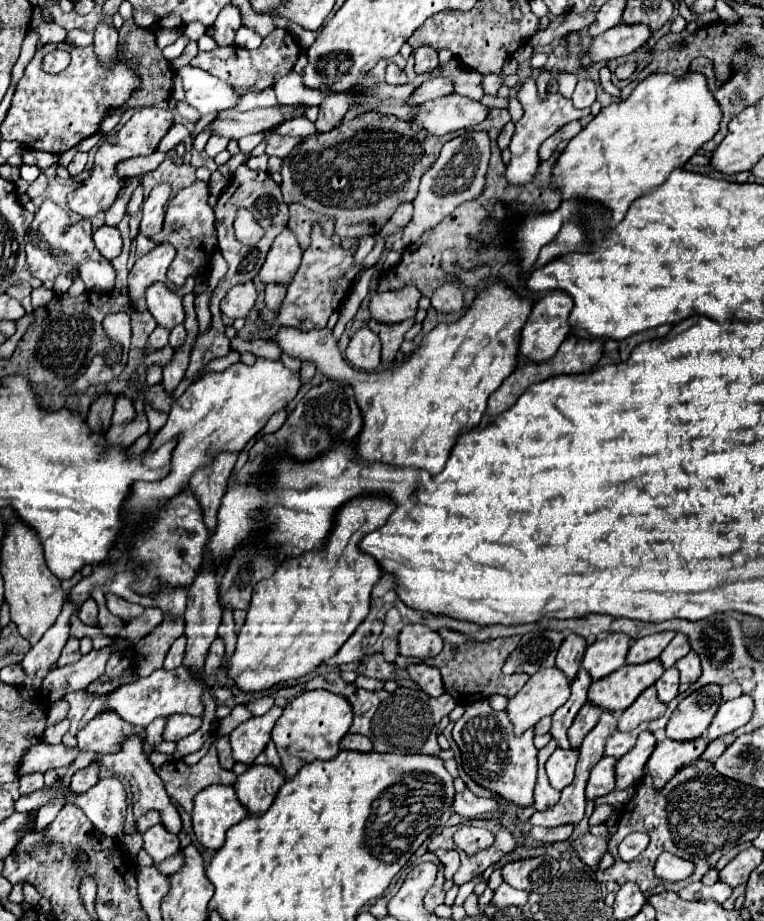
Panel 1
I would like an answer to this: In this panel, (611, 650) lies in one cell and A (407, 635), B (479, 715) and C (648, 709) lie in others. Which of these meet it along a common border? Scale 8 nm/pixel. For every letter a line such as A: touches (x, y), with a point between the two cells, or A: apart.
A: apart
B: apart
C: apart

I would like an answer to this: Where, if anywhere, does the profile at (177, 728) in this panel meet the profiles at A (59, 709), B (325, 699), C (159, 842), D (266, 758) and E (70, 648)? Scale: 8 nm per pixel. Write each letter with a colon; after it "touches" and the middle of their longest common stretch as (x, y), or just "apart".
A: apart
B: apart
C: apart
D: apart
E: apart

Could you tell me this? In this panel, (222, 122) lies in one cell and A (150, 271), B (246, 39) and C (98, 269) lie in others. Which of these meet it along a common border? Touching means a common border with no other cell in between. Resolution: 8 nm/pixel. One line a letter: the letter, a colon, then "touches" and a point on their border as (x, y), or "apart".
A: apart
B: apart
C: apart

